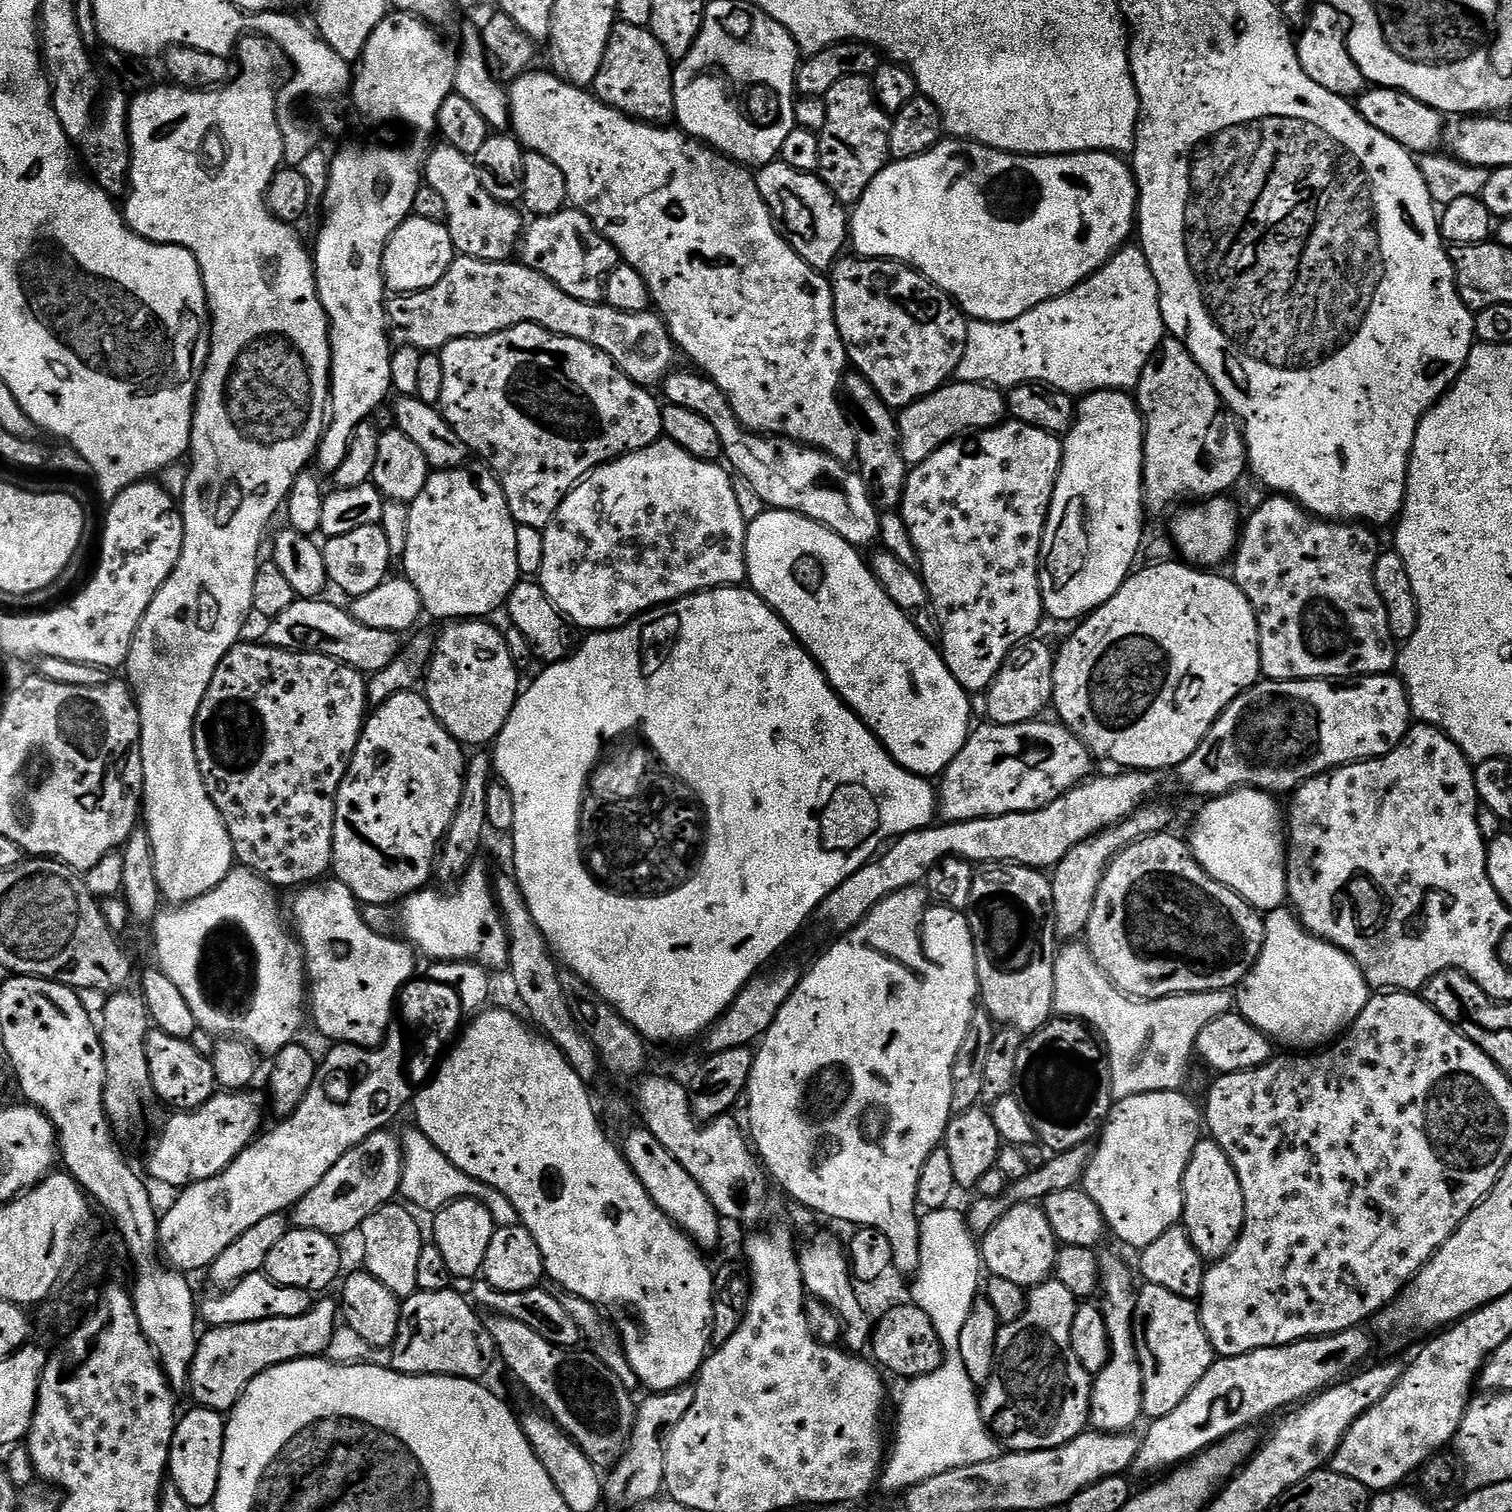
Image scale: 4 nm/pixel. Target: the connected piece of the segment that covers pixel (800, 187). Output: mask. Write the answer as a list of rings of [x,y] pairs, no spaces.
[[[782,162],[765,164],[755,173],[756,185],[762,198],[768,203],[768,209],[776,221],[776,231],[784,237],[787,244],[808,263],[811,268],[828,270],[841,259],[840,251],[846,248],[850,236],[850,216],[845,205],[834,198],[834,194],[820,181],[819,175],[799,172]]]

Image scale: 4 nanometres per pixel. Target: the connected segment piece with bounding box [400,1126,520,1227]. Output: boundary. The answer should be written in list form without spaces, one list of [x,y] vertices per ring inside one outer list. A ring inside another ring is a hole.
[[[409,1128],[409,1132],[403,1133],[402,1136],[404,1176],[400,1180],[400,1192],[409,1205],[417,1204],[418,1207],[425,1208],[429,1214],[435,1214],[448,1204],[453,1204],[455,1200],[473,1199],[486,1206],[490,1211],[491,1220],[497,1227],[519,1223],[520,1215],[504,1194],[463,1174],[462,1170],[458,1170],[458,1166],[454,1166],[450,1158],[446,1158],[446,1154],[442,1154],[442,1150],[438,1150],[438,1146],[434,1146],[434,1142],[430,1142],[430,1138],[426,1138],[426,1134],[422,1134],[419,1128]]]

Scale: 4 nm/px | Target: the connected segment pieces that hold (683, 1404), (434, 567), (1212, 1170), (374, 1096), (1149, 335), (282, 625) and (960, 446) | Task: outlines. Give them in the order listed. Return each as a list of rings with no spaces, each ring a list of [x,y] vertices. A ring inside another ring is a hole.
[[[691,1383],[681,1388],[653,1392],[645,1395],[644,1401],[636,1404],[636,1417],[632,1433],[628,1439],[628,1449],[611,1465],[604,1480],[604,1500],[616,1508],[639,1509],[640,1505],[657,1499],[664,1488],[664,1467],[666,1466],[666,1446],[674,1426],[686,1418],[686,1410],[694,1406],[695,1387]]]
[[[472,462],[467,466],[458,468],[441,468],[433,471],[428,477],[426,486],[422,486],[422,494],[414,498],[408,505],[408,537],[406,538],[406,550],[402,557],[404,563],[403,575],[418,590],[420,607],[425,613],[437,616],[443,622],[459,622],[465,618],[488,618],[495,608],[503,609],[508,603],[508,596],[514,590],[514,586],[519,584],[522,577],[518,566],[518,525],[514,517],[510,514],[510,506],[506,494],[502,490],[499,479],[491,468],[480,462]]]
[[[1202,1138],[1197,1142],[1186,1166],[1182,1227],[1190,1234],[1194,1250],[1198,1250],[1206,1262],[1215,1262],[1231,1252],[1238,1242],[1243,1225],[1244,1199],[1238,1174],[1230,1158],[1226,1158],[1222,1146],[1218,1146],[1211,1138]]]
[[[396,1033],[392,1034],[391,1040],[383,1040],[375,1046],[342,1043],[332,1046],[325,1054],[324,1060],[322,1056],[319,1061],[316,1080],[291,1116],[281,1119],[277,1128],[269,1127],[257,1136],[251,1146],[242,1150],[242,1154],[238,1154],[238,1158],[234,1158],[234,1162],[226,1166],[222,1174],[183,1189],[177,1195],[180,1197],[169,1206],[168,1213],[159,1217],[159,1251],[163,1259],[177,1272],[203,1273],[211,1268],[218,1254],[222,1254],[222,1250],[226,1250],[230,1242],[242,1238],[242,1234],[246,1234],[250,1226],[262,1222],[262,1218],[270,1218],[270,1214],[284,1214],[295,1208],[299,1200],[306,1198],[306,1194],[310,1194],[310,1190],[314,1190],[314,1186],[318,1186],[318,1182],[326,1178],[326,1174],[334,1166],[334,1162],[338,1162],[338,1158],[342,1158],[351,1148],[361,1144],[370,1134],[387,1129],[391,1125],[388,1123],[407,1104],[409,1107],[414,1088],[408,1085],[408,1080],[404,1077],[406,1068],[400,1060],[400,1036]]]
[[[1125,246],[1116,255],[1111,256],[1093,276],[1087,276],[1077,288],[1071,288],[1066,294],[1055,296],[1053,300],[1047,300],[1038,306],[1034,306],[1034,310],[1030,310],[1018,318],[1007,320],[1001,324],[992,324],[988,320],[972,320],[968,325],[968,333],[966,334],[966,350],[962,354],[962,361],[956,367],[954,376],[961,384],[991,384],[992,387],[1001,390],[1011,390],[1020,384],[1037,384],[1054,388],[1057,392],[1066,392],[1073,398],[1083,398],[1089,392],[1132,390],[1140,383],[1140,375],[1146,366],[1146,362],[1156,353],[1156,347],[1165,339],[1166,329],[1160,309],[1160,291],[1158,290],[1158,282],[1150,270],[1150,262],[1146,262],[1146,254],[1143,248]]]
[[[328,598],[296,601],[282,614],[271,617],[266,639],[269,648],[281,648],[287,652],[322,654],[350,666],[356,672],[371,674],[386,670],[402,647],[401,633],[390,630],[374,630],[374,626],[362,626],[352,617],[347,607],[339,608]]]
[[[1008,418],[993,428],[981,428],[946,442],[941,448],[934,450],[930,458],[926,458],[909,471],[898,515],[904,519],[904,528],[912,539],[912,548],[920,559],[918,571],[928,591],[930,611],[938,625],[938,647],[950,674],[954,674],[956,681],[969,694],[980,694],[987,690],[998,674],[1002,662],[1010,654],[1010,650],[1014,650],[1014,646],[1018,646],[1024,640],[1033,639],[1039,633],[1036,631],[1040,628],[1040,619],[1045,619],[1046,613],[1040,593],[1040,548],[1044,545],[1048,508],[1052,505],[1052,495],[1056,489],[1056,479],[1060,473],[1063,457],[1064,445],[1061,437],[1046,430],[1038,430],[1034,426],[1026,426],[1021,420]]]

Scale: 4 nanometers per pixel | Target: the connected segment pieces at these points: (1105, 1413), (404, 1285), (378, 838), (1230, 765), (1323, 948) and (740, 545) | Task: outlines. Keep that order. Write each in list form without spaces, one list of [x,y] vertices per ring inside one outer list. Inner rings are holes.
[[[1116,1256],[1099,1257],[1100,1288],[1104,1292],[1102,1311],[1106,1330],[1110,1334],[1112,1353],[1106,1366],[1095,1373],[1090,1402],[1090,1424],[1097,1432],[1128,1432],[1142,1416],[1142,1382],[1140,1363],[1136,1361],[1136,1344],[1132,1340],[1132,1312],[1136,1308],[1138,1284],[1132,1281],[1132,1272]]]
[[[393,1202],[379,1208],[360,1227],[366,1237],[366,1258],[363,1267],[386,1290],[395,1296],[407,1298],[418,1290],[418,1254],[422,1254],[422,1246],[426,1236],[420,1233],[420,1224],[407,1212],[409,1209],[403,1203]],[[401,1204],[401,1205],[400,1205]],[[404,1208],[405,1209],[404,1209]]]
[[[419,691],[399,692],[390,697],[385,704],[375,705],[374,711],[365,719],[364,728],[360,731],[360,741],[352,755],[352,761],[348,764],[346,774],[338,786],[336,795],[336,817],[334,818],[334,834],[332,835],[332,866],[331,871],[336,872],[335,879],[347,886],[356,895],[357,901],[364,906],[389,906],[403,901],[404,897],[421,891],[424,884],[434,876],[437,853],[447,834],[448,827],[454,822],[455,812],[458,810],[458,802],[462,798],[464,789],[464,774],[466,771],[466,752],[460,741],[454,739],[445,730],[444,725],[434,714],[427,699],[419,696]]]
[[[1385,674],[1383,676],[1353,676],[1350,680],[1333,682],[1330,680],[1269,680],[1261,679],[1252,688],[1247,688],[1225,712],[1212,723],[1212,729],[1206,734],[1206,738],[1186,758],[1186,762],[1180,765],[1178,775],[1180,780],[1196,796],[1211,798],[1214,796],[1225,796],[1228,792],[1233,792],[1235,788],[1257,788],[1263,792],[1273,794],[1291,794],[1300,787],[1306,780],[1313,780],[1316,776],[1322,776],[1325,772],[1330,772],[1334,768],[1340,768],[1344,764],[1359,764],[1361,760],[1376,760],[1380,756],[1390,754],[1398,745],[1404,741],[1410,725],[1413,723],[1412,707],[1408,701],[1408,690],[1404,686],[1403,680],[1396,674]]]
[[[1287,907],[1276,908],[1273,912],[1264,916],[1264,945],[1260,951],[1260,957],[1254,962],[1252,969],[1244,975],[1244,979],[1240,981],[1234,992],[1234,1004],[1240,1015],[1245,1016],[1254,1026],[1258,1026],[1258,1030],[1265,1032],[1269,1040],[1277,1045],[1285,1044],[1288,1047],[1285,1049],[1288,1050],[1320,1050],[1331,1045],[1337,1037],[1352,1027],[1352,1023],[1356,1021],[1358,1014],[1362,1014],[1362,1010],[1368,1004],[1369,999],[1370,989],[1368,983],[1362,974],[1362,970],[1358,970],[1358,966],[1354,961],[1338,946],[1334,946],[1330,942],[1318,938],[1312,932],[1305,930],[1296,913]]]
[[[661,438],[642,450],[618,456],[615,460],[609,460],[607,464],[601,464],[599,468],[589,472],[564,499],[562,506],[558,506],[554,518],[547,528],[543,529],[544,553],[538,583],[546,590],[552,605],[562,615],[568,617],[577,629],[611,630],[630,623],[651,608],[671,604],[672,601],[680,600],[683,596],[691,596],[693,592],[707,592],[709,588],[743,585],[748,579],[748,563],[744,557],[744,539],[748,530],[746,521],[742,518],[742,510],[738,510],[738,498],[734,498],[732,476],[727,471],[724,473],[720,466],[719,463],[710,460],[694,458],[686,454],[686,450],[682,450],[674,441]]]

